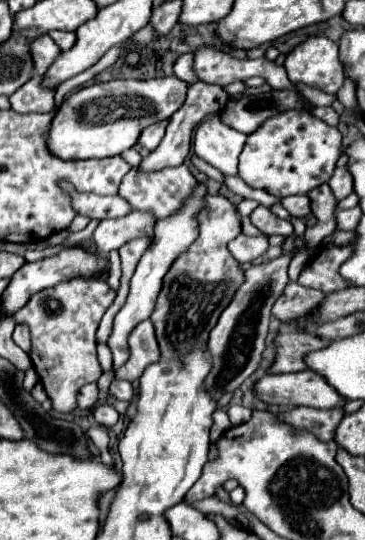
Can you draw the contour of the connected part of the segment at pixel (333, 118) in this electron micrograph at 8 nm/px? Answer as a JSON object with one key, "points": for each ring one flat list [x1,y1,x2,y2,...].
{"points":[[315,107,313,115,331,126,337,126,340,120,339,114,332,107]]}

